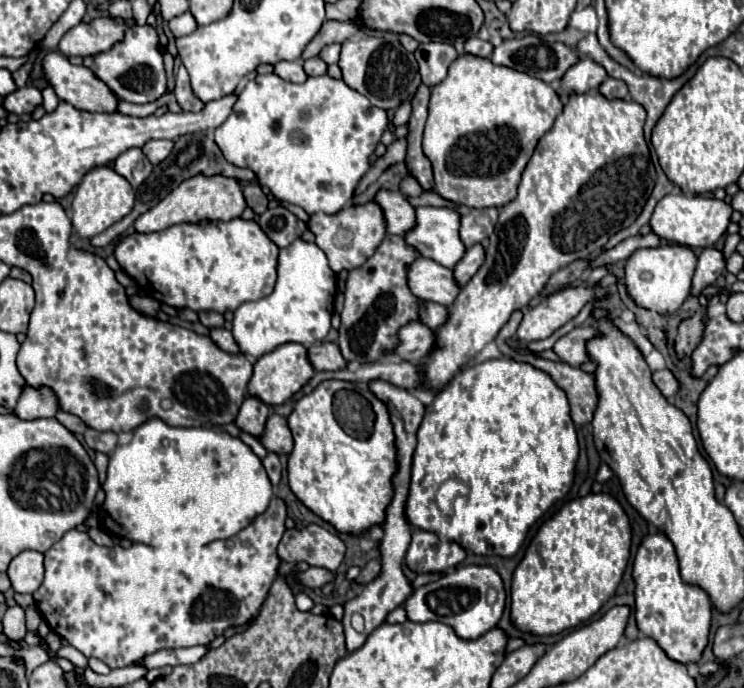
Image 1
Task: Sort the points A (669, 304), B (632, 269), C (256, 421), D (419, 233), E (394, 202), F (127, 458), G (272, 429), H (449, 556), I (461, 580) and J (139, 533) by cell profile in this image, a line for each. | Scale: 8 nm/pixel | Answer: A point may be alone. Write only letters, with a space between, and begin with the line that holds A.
A B
C
D
E
F J
G
H
I

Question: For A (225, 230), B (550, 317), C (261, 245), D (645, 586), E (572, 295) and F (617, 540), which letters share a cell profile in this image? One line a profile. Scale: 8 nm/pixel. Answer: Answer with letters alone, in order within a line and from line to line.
A C
B E
D
F

